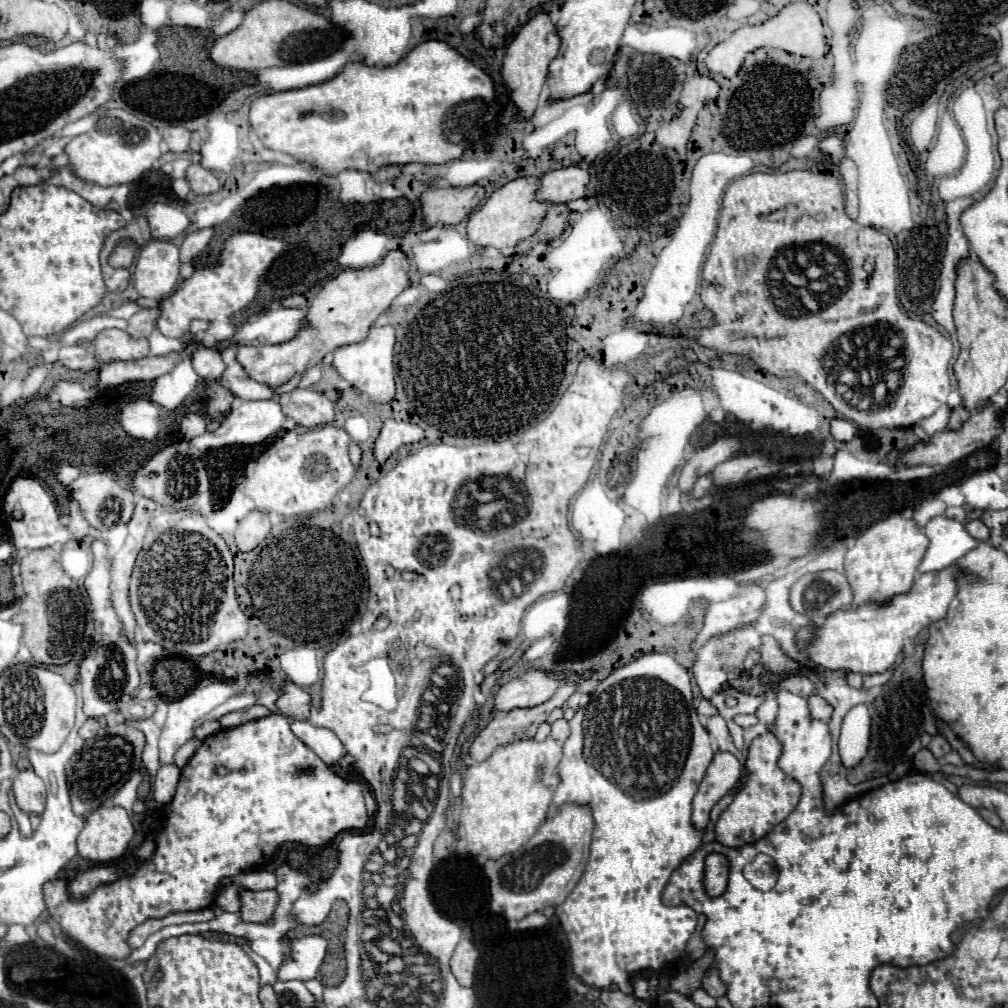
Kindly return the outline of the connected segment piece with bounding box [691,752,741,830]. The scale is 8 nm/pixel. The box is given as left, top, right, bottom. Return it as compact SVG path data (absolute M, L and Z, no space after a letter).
M717 752L705 772L705 778L693 798L691 822L697 830L703 830L709 822L711 808L735 786L741 776L739 760L729 752Z

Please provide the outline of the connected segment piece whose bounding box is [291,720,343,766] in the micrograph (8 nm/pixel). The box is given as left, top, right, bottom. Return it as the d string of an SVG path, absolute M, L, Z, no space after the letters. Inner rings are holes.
M295 720L291 722L293 734L307 744L327 766L337 766L339 760L343 758L343 744L333 732L327 732L325 728L313 726L311 722L305 720Z

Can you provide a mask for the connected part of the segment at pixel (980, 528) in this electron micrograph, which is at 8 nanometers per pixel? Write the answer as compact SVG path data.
M971 520L971 522L965 524L965 528L967 528L967 532L971 532L971 536L975 536L975 540L979 540L979 542L987 542L989 540L991 532L981 520Z

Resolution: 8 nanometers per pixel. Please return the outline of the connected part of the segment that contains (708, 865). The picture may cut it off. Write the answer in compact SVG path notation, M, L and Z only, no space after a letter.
M709 854L705 858L705 876L703 886L709 896L721 896L727 888L727 876L729 876L729 862L723 854Z

